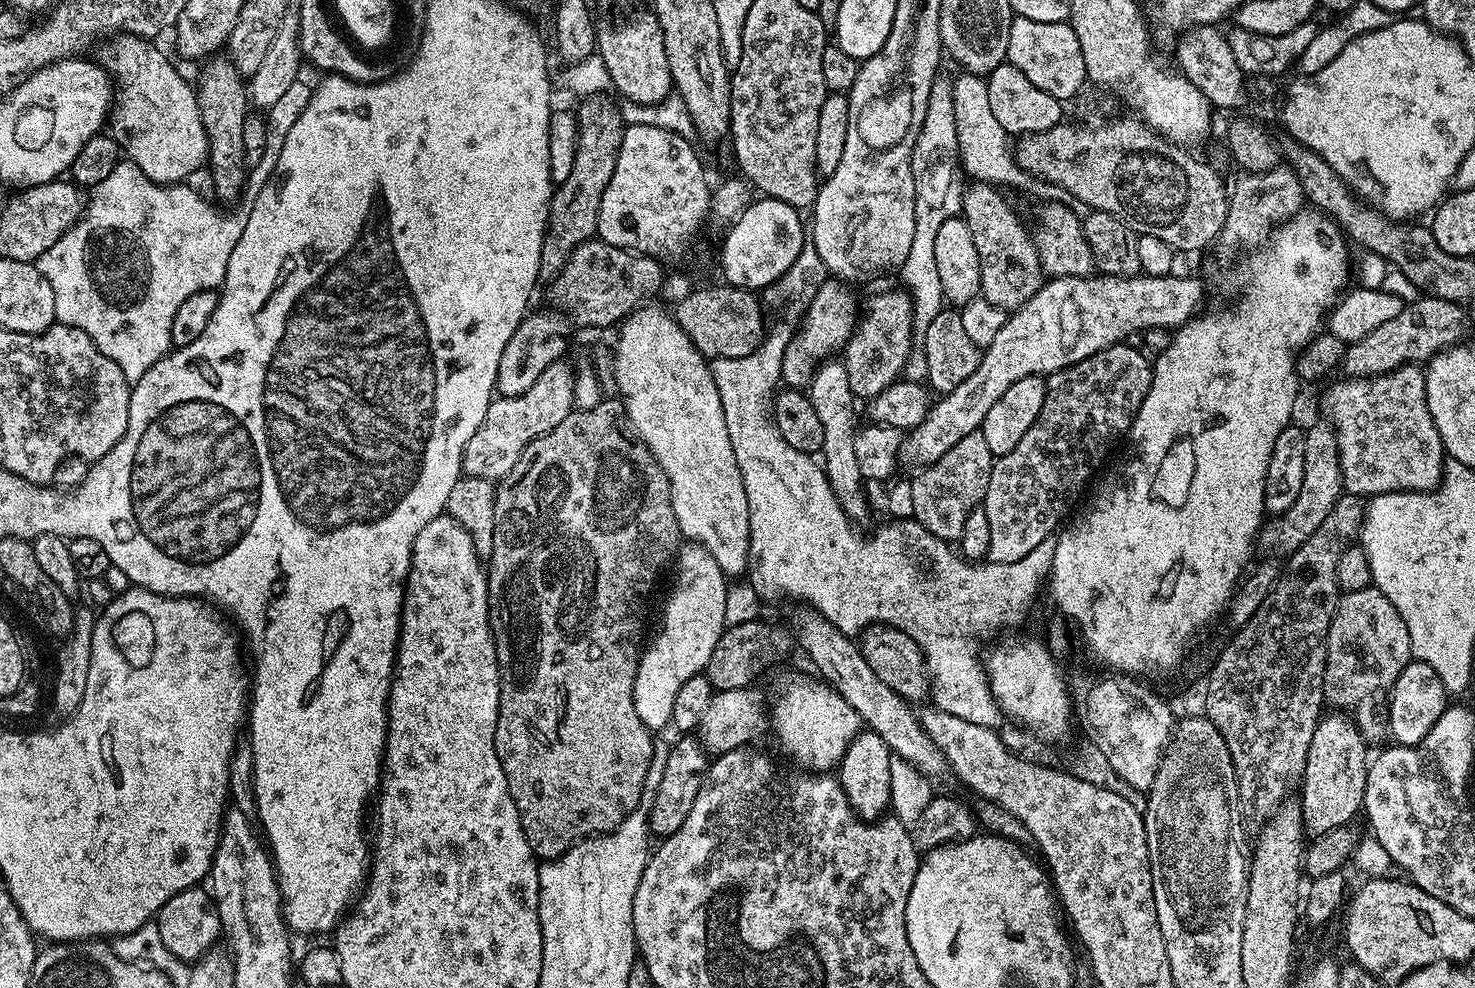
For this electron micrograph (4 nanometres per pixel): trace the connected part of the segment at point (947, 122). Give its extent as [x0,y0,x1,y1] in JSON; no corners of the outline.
[898,74,966,334]

